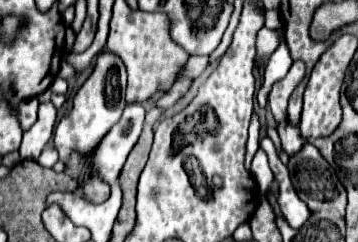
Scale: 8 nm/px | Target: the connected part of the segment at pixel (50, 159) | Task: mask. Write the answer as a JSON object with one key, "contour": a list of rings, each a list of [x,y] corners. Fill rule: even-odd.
{"contour":[[[45,148],[43,154],[41,154],[41,158],[39,158],[39,164],[41,164],[43,168],[53,168],[57,160],[59,160],[57,150],[55,150],[55,148]]]}

